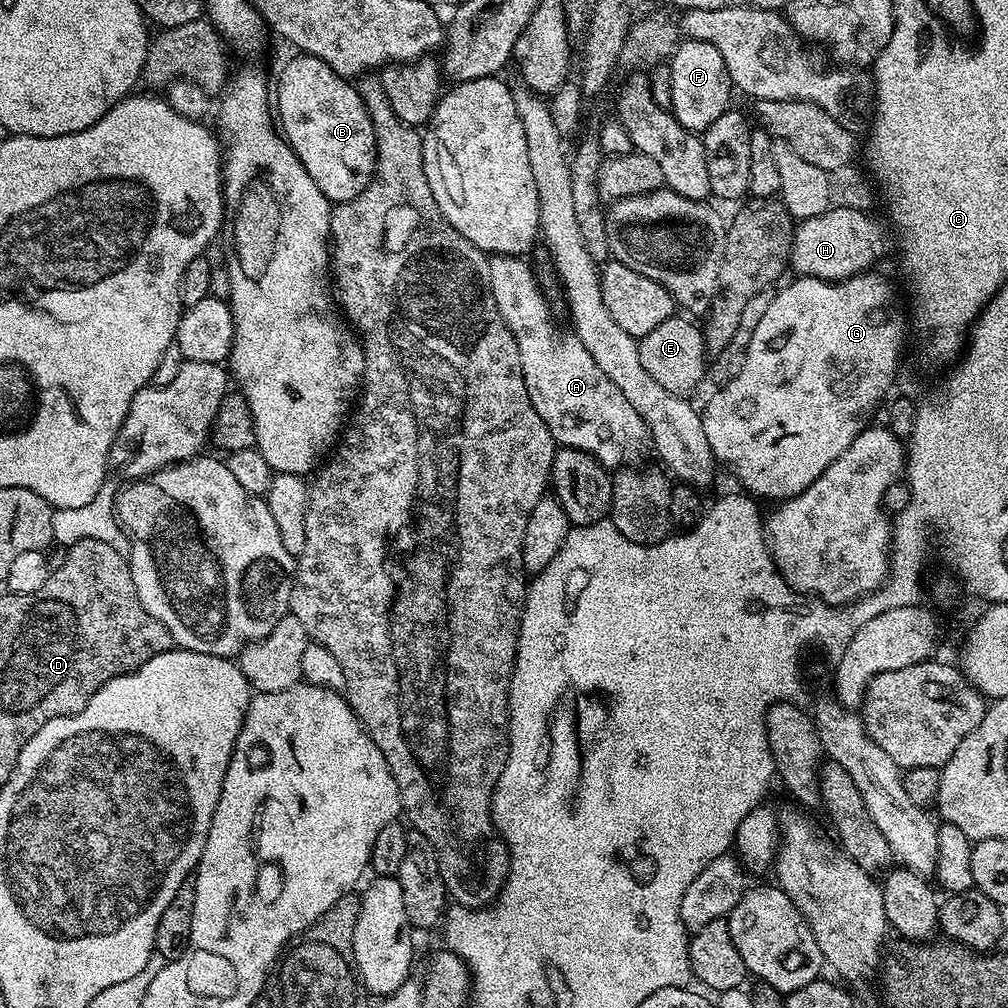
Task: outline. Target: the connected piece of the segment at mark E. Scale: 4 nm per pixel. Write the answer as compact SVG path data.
M673 314L669 320L662 322L662 326L654 326L650 334L639 337L638 343L642 367L646 369L646 374L650 374L650 378L654 378L658 386L670 390L670 394L678 394L685 398L691 397L693 395L691 392L699 386L700 379L702 381L705 379L706 349L704 333L699 323L683 315Z

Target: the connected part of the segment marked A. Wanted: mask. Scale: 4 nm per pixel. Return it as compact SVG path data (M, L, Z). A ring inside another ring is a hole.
M492 256L488 262L488 285L494 294L498 314L502 314L510 334L514 334L514 342L518 342L522 374L530 402L534 402L534 410L538 410L542 422L546 422L557 445L582 450L609 470L639 465L636 463L650 452L648 427L646 422L642 422L642 414L638 414L638 410L634 410L634 406L630 406L630 401L623 396L622 390L618 390L618 386L614 386L606 374L602 374L602 370L598 370L594 358L590 358L590 350L586 350L580 340L563 340L560 337L560 332L552 321L552 312L540 293L540 284L526 261L527 259L514 256Z

